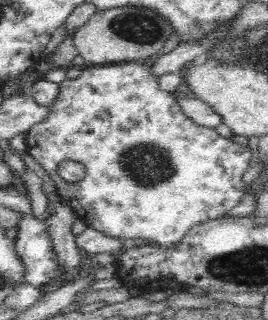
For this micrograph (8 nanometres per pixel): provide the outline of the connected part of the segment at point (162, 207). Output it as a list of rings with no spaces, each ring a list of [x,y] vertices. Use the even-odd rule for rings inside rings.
[[[149,61],[115,63],[114,65],[101,65],[100,67],[86,68],[75,79],[65,79],[61,86],[61,93],[58,100],[51,106],[52,113],[47,120],[41,121],[31,127],[26,133],[27,153],[37,160],[45,169],[47,174],[56,184],[56,190],[61,197],[74,211],[76,217],[84,221],[88,228],[97,229],[107,236],[119,237],[121,239],[142,238],[151,240],[155,245],[168,246],[178,242],[194,226],[223,218],[233,209],[237,202],[247,193],[248,186],[243,184],[243,173],[250,167],[250,148],[239,145],[230,138],[223,137],[214,128],[199,125],[196,121],[187,117],[182,112],[181,106],[174,98],[174,94],[159,87],[159,80],[148,72]],[[73,160],[85,165],[85,177],[82,182],[67,183],[58,175],[58,165],[63,161]]]

